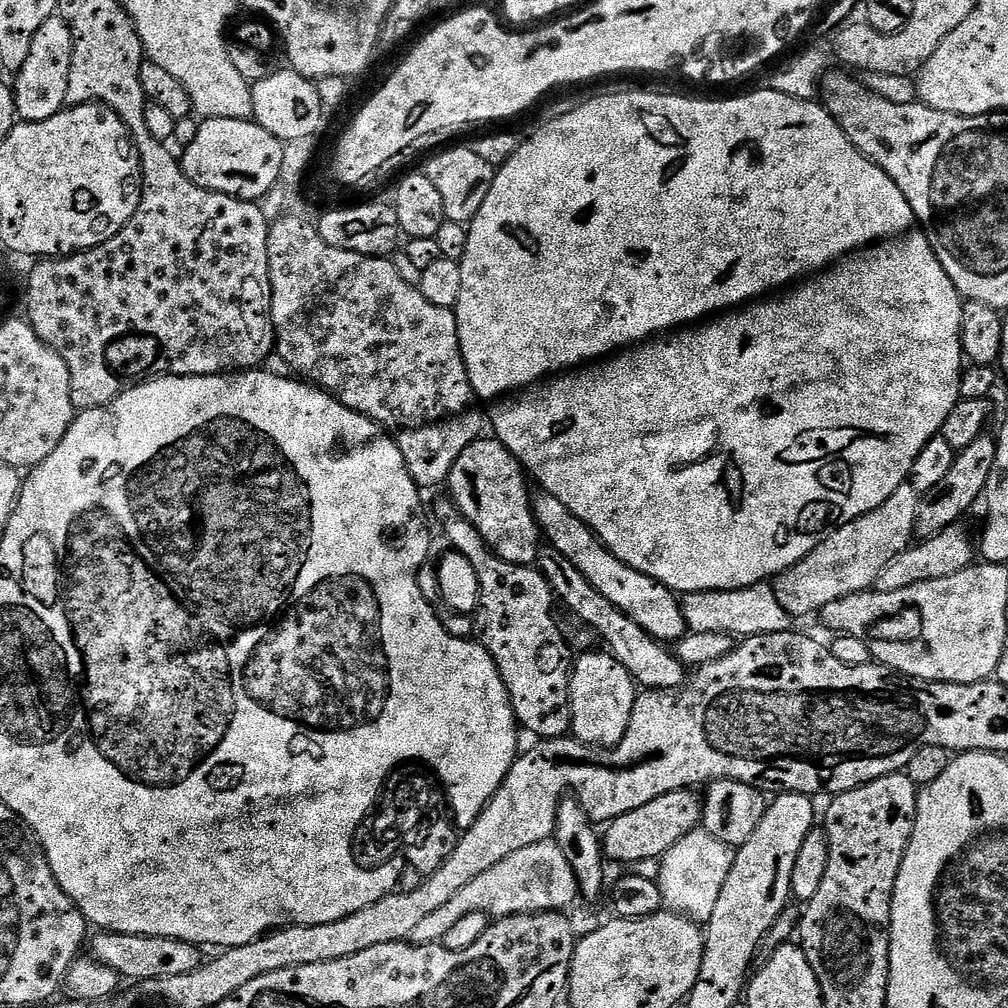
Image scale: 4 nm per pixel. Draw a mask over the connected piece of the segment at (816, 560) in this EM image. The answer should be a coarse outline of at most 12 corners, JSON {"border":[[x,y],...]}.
{"border":[[905,482],[771,581],[815,617],[875,585],[913,543],[922,494]]}

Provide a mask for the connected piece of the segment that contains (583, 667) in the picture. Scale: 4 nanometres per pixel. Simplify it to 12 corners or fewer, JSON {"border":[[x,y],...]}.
{"border":[[611,652],[577,655],[571,735],[622,742],[636,681]]}

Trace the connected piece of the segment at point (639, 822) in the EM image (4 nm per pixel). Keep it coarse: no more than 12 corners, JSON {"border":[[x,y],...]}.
{"border":[[695,791],[662,794],[603,829],[604,855],[659,860],[697,831]]}

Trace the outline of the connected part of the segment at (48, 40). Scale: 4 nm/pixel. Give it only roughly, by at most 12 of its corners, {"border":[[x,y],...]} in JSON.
{"border":[[46,18],[14,76],[16,115],[42,122],[65,107],[74,42]]}

